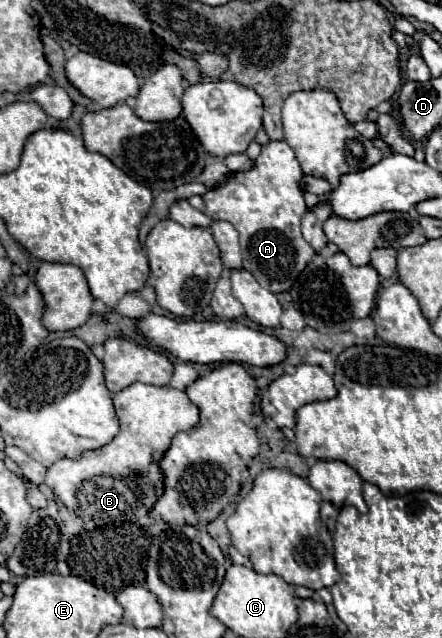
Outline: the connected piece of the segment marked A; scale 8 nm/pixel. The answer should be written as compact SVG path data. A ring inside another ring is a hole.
M267 142L257 158L257 164L247 170L247 172L235 172L233 176L229 176L229 180L213 190L209 190L203 200L205 200L205 214L211 220L227 220L231 222L239 236L241 236L241 252L243 252L243 268L249 270L261 286L269 288L273 294L279 292L287 292L291 290L293 282L297 280L297 276L301 274L301 270L309 264L309 260L313 260L315 250L303 240L301 236L301 218L307 212L305 200L303 200L303 190L301 190L301 166L293 154L293 150L289 148L287 142Z

